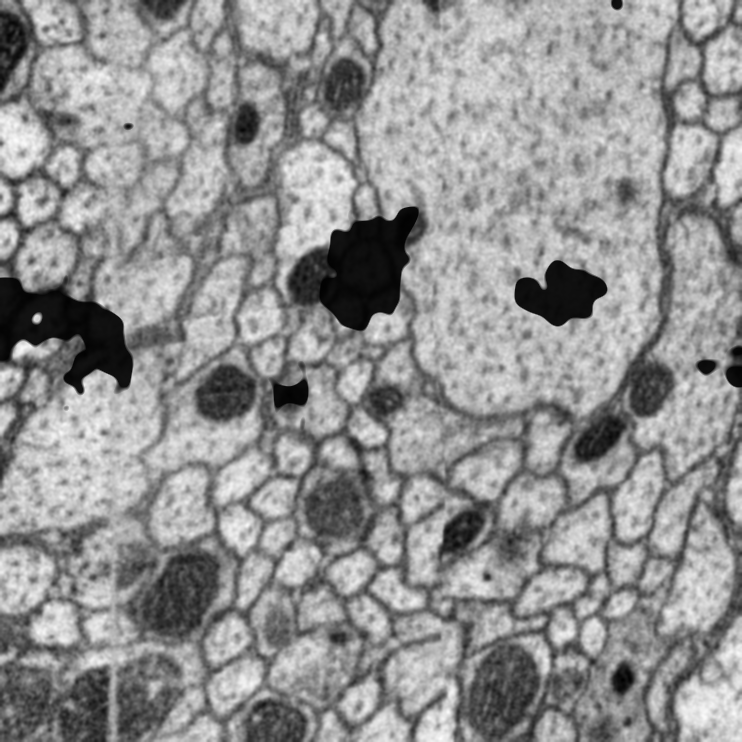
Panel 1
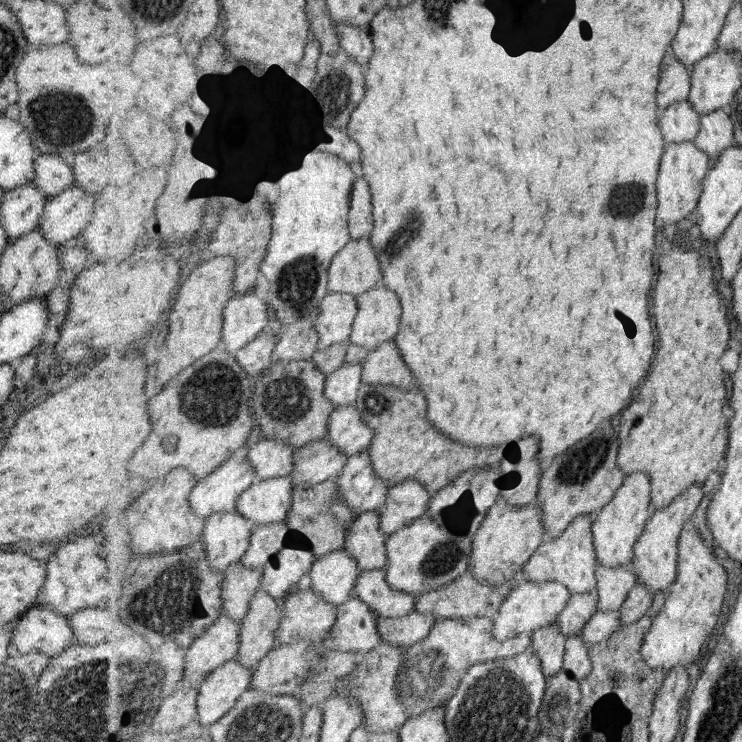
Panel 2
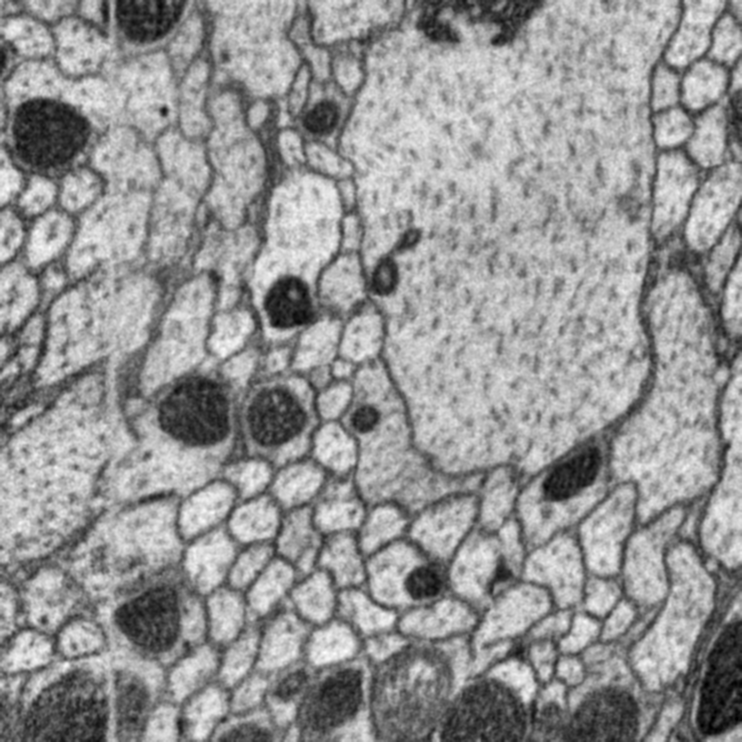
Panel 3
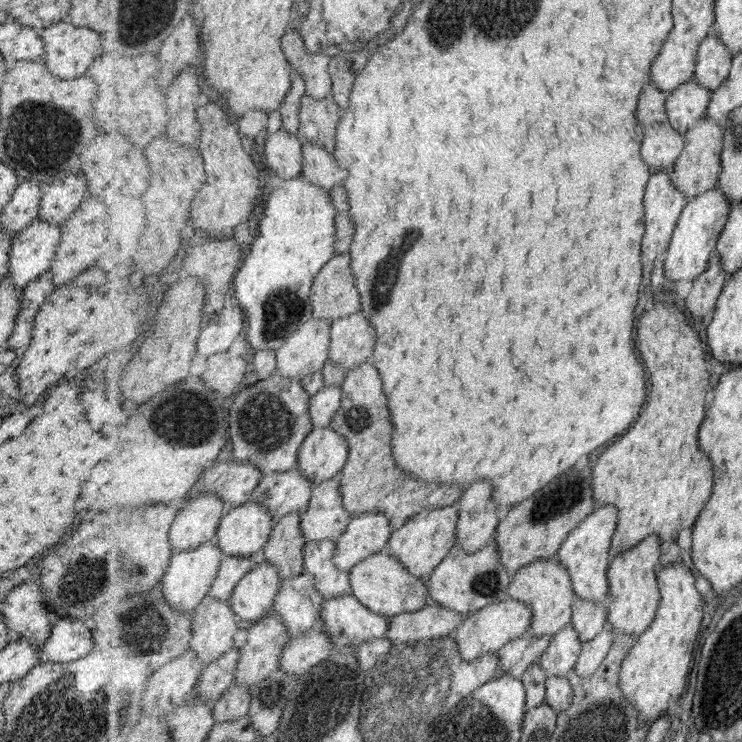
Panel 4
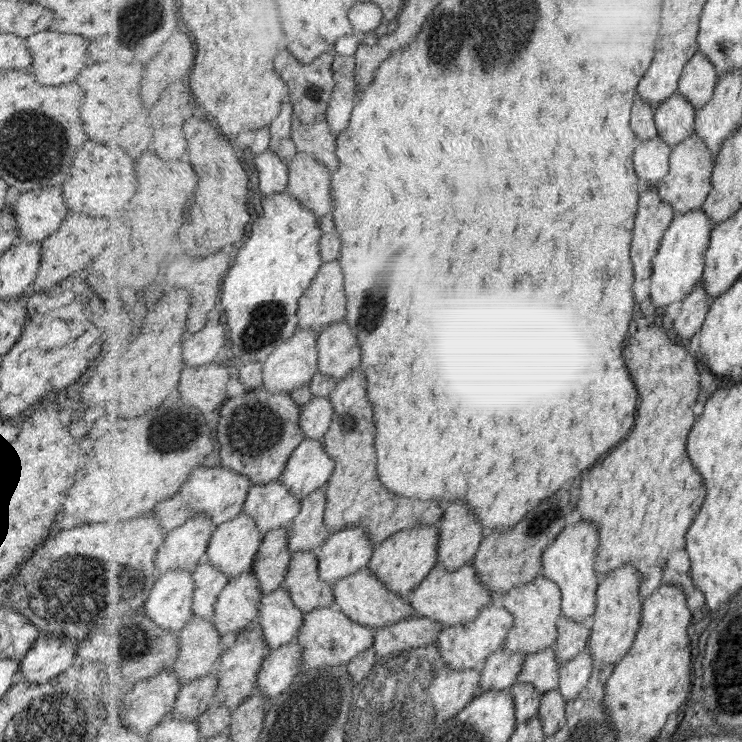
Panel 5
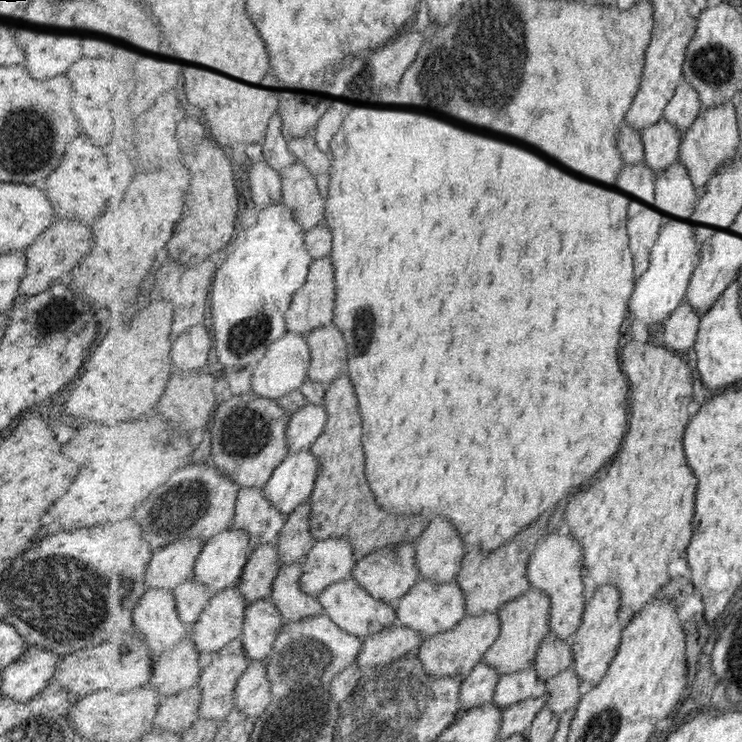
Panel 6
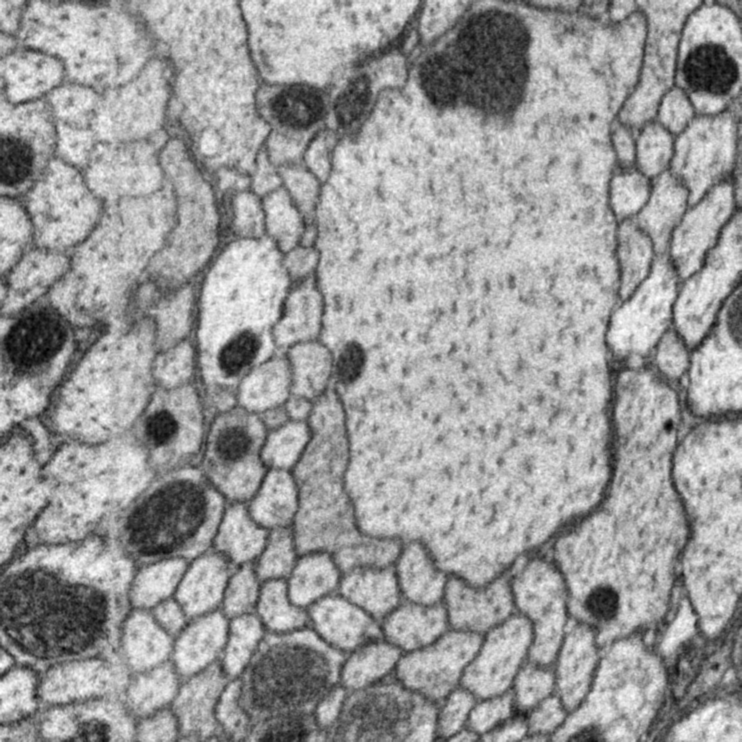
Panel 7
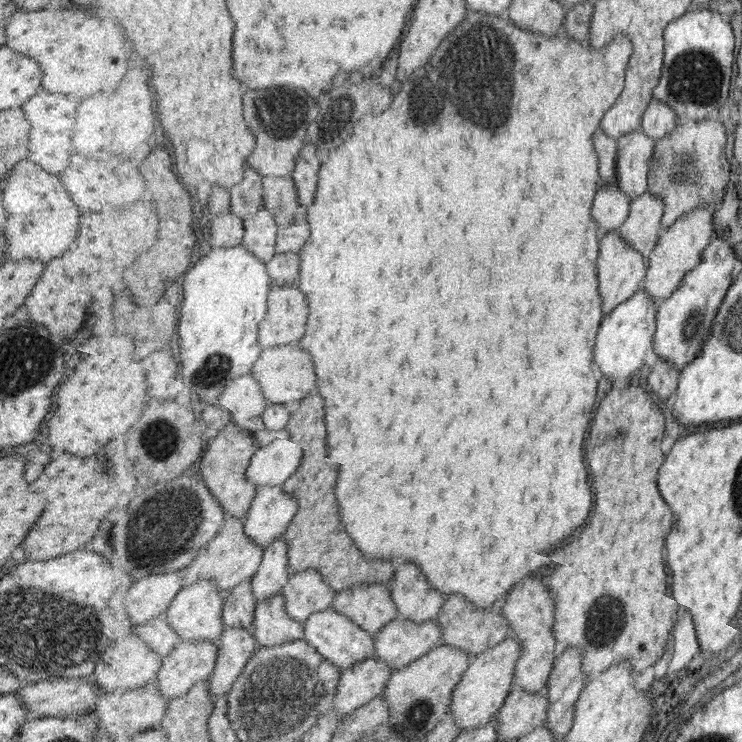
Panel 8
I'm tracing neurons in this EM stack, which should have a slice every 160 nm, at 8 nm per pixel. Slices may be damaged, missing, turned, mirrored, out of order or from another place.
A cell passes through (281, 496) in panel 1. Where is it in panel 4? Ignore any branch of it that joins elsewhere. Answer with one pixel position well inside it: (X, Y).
(245, 530)

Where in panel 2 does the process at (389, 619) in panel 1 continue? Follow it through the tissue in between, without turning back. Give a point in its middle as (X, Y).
(357, 632)

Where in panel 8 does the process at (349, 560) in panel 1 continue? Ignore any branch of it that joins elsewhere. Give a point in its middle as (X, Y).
(239, 646)

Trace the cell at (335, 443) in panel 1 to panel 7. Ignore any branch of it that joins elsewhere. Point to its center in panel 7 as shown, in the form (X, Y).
(239, 536)

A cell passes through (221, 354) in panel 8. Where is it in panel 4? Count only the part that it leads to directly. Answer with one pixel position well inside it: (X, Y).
(298, 238)

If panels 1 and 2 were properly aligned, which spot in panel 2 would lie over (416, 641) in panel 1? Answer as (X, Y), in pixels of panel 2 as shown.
(416, 633)

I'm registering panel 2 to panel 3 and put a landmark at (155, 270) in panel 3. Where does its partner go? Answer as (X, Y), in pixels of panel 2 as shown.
(157, 264)

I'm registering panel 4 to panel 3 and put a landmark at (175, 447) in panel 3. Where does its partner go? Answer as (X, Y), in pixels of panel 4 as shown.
(177, 441)

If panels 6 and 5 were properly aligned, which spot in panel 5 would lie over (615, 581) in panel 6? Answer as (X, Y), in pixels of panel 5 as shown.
(613, 587)

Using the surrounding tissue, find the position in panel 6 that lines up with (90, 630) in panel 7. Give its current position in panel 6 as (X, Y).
(91, 627)

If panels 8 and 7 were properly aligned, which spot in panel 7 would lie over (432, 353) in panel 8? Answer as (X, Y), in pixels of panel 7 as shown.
(439, 356)

